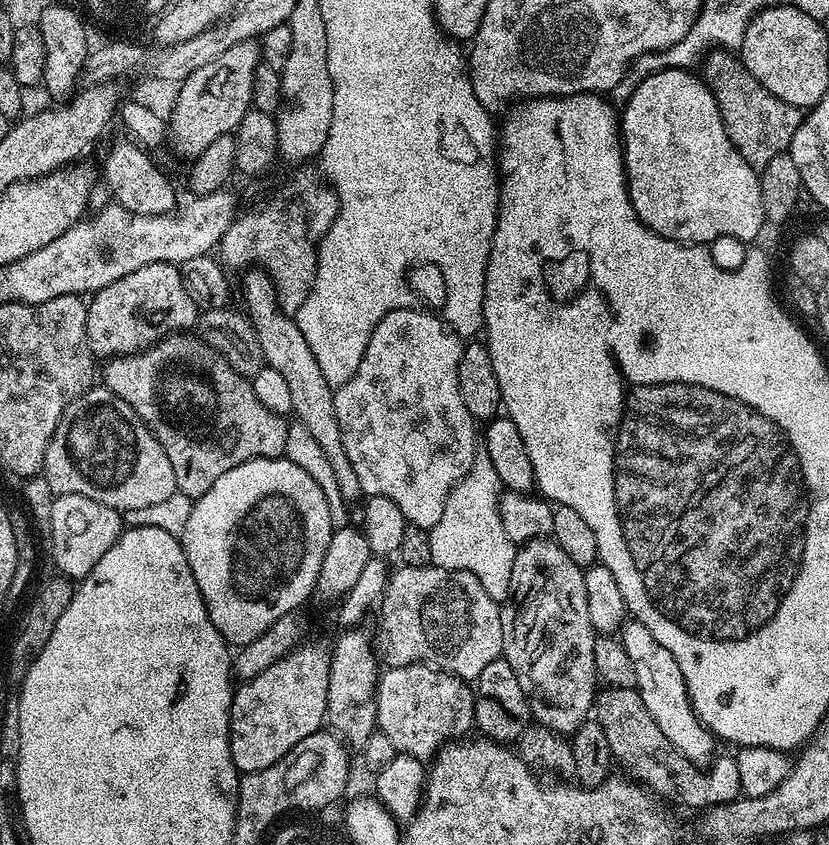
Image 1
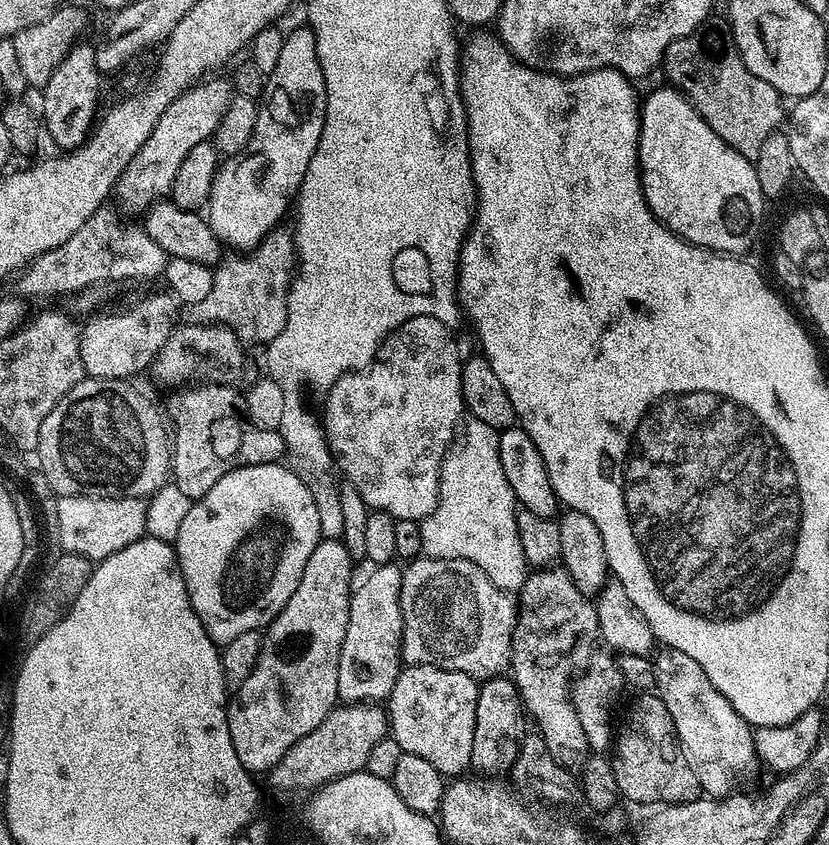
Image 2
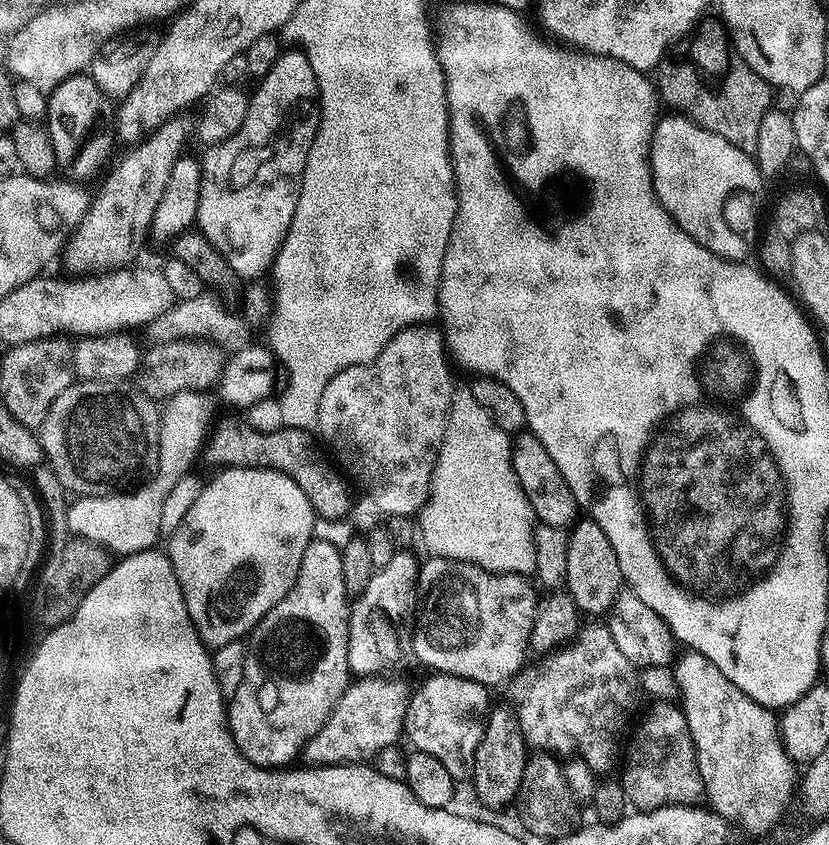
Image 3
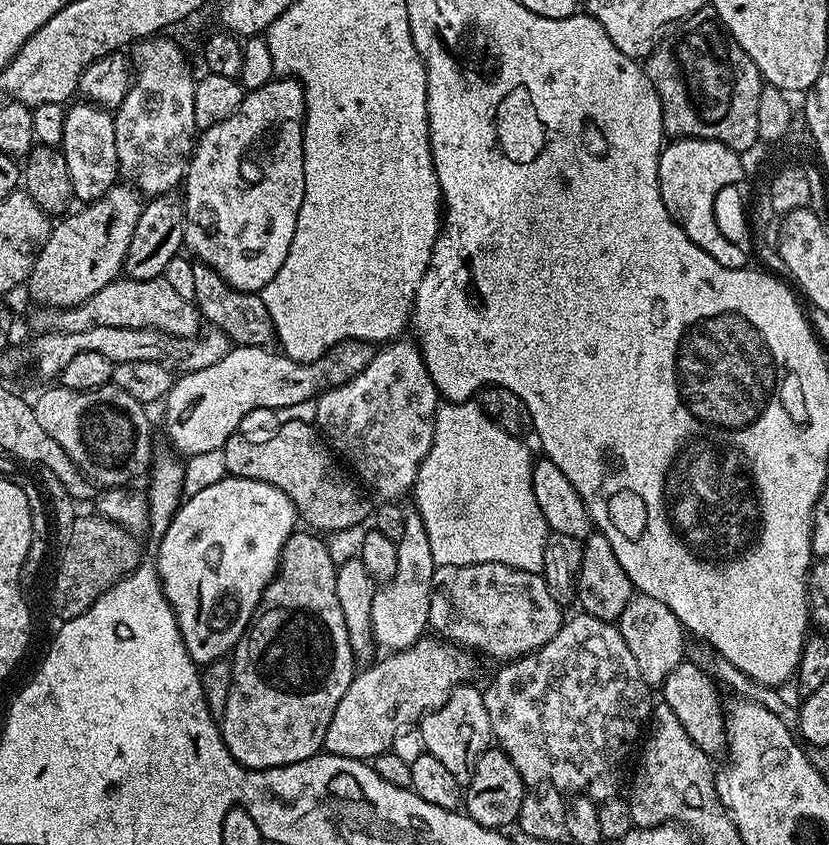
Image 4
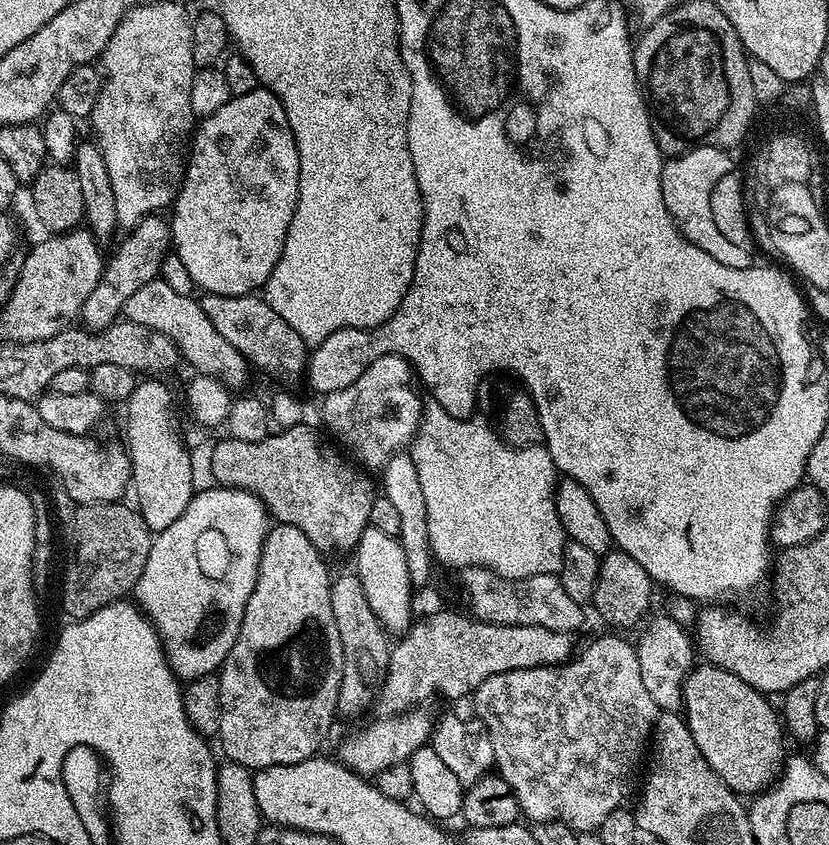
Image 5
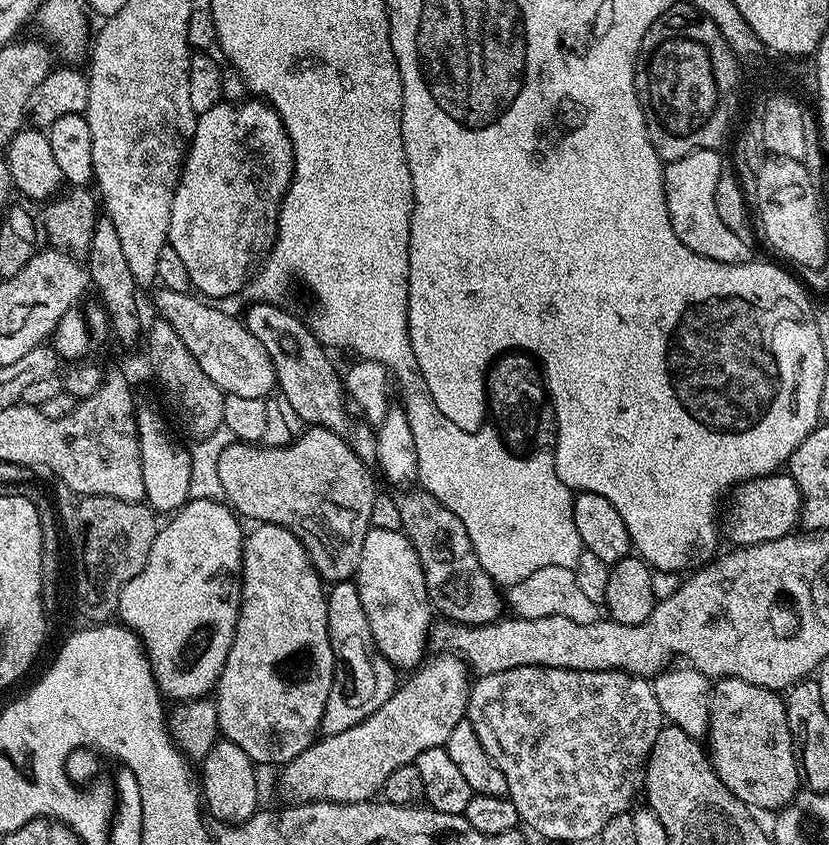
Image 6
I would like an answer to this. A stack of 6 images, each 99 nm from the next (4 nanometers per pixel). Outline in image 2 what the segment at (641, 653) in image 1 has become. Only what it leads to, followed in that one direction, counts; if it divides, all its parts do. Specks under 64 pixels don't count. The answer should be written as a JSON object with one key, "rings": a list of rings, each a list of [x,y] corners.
{"rings":[[[667,646],[659,650],[661,652],[657,651],[654,656],[656,665],[654,688],[674,722],[674,730],[680,740],[682,754],[686,754],[686,762],[690,762],[698,778],[701,793],[708,798],[723,798],[735,789],[732,787],[735,786],[739,776],[744,776],[747,772],[758,768],[754,729],[736,713],[734,706],[730,706],[728,699],[714,687],[710,678],[706,678],[706,670],[702,670],[702,666],[698,666],[698,662],[690,658],[690,654],[682,654],[682,650],[674,650]]]}

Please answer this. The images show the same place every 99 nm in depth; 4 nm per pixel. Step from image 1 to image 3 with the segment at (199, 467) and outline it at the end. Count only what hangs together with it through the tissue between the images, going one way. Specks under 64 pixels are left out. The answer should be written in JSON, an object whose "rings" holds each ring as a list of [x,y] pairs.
{"rings":[[[243,419],[224,420],[219,424],[220,421],[211,429],[210,439],[206,444],[206,456],[208,452],[209,458],[220,464],[216,466],[269,468],[281,472],[286,474],[286,478],[298,482],[299,489],[302,494],[306,494],[319,519],[342,520],[349,515],[347,512],[352,508],[352,496],[348,493],[349,481],[341,475],[337,465],[327,455],[324,457],[320,453],[321,445],[312,441],[311,431],[282,427],[277,432],[259,432]]]}

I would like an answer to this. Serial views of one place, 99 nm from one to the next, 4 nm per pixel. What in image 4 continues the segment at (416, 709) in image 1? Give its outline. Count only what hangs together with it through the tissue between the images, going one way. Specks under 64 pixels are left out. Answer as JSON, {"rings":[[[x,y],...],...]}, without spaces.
{"rings":[[[471,683],[461,684],[450,694],[450,698],[443,706],[432,712],[424,713],[419,721],[420,740],[423,751],[429,752],[462,786],[470,782],[474,774],[474,766],[478,758],[493,743],[492,727],[490,726],[490,714],[486,714],[486,702],[483,691]]]}

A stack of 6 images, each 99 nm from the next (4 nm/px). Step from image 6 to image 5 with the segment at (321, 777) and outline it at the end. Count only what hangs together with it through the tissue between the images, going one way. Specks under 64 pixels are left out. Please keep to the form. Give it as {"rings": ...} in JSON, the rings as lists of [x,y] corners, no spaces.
{"rings":[[[417,706],[406,712],[384,714],[373,724],[365,726],[361,732],[348,736],[340,744],[338,759],[347,766],[351,772],[365,778],[374,778],[382,770],[395,764],[403,764],[414,754],[414,750],[425,747],[431,741],[434,731],[434,716],[423,712],[423,707]]]}

